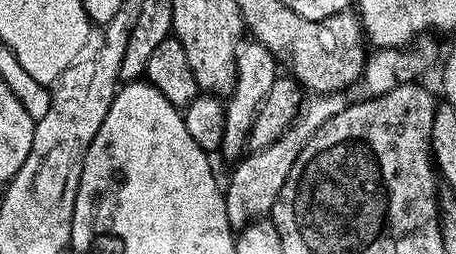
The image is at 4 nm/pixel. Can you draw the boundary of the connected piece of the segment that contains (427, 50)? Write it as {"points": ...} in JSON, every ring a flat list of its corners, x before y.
{"points":[[423,35,413,43,397,49,375,48,367,56,360,84,355,83,341,93,307,96,302,102,301,109,298,110,298,116,280,135,280,139,276,139,276,143,243,156,233,166,234,174,231,175,230,182,225,182,224,185,226,214,230,228,240,231,250,222,265,218,273,210,276,199,280,195,280,187,284,187,284,179,288,179,288,171,292,171,292,163,296,163,298,153,306,146,308,139,312,139,312,135,320,127,324,127,324,123,328,123,328,119,340,115,340,111,344,111,353,102,364,101,367,97,379,97,396,87,422,79,438,57,438,41,434,37,437,36]]}

